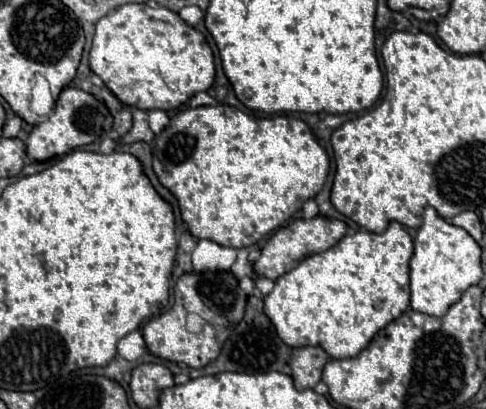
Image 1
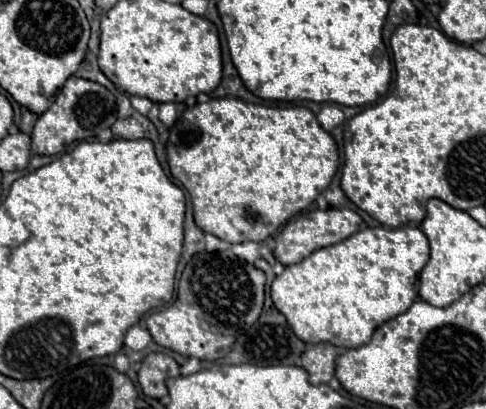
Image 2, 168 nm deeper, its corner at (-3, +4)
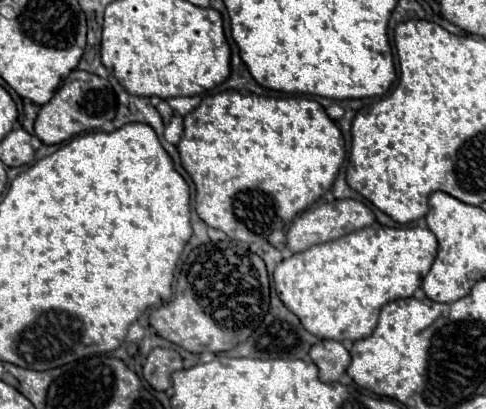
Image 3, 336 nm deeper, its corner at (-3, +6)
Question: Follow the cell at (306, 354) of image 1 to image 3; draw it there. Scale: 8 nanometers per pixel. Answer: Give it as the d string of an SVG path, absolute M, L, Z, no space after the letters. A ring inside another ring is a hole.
M321 340L313 344L313 348L309 350L309 358L319 368L319 378L323 382L337 382L351 362L347 348L335 340Z

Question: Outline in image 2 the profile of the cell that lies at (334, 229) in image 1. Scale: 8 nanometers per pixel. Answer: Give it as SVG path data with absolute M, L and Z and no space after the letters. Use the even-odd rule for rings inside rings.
M331 206L327 210L315 210L315 212L299 214L291 222L287 222L279 230L279 234L275 236L275 244L277 244L275 246L275 258L279 262L283 262L285 266L301 262L311 252L315 252L319 248L325 248L325 246L331 246L331 244L337 244L337 242L349 238L351 234L355 234L361 228L361 224L363 224L361 216L355 210L349 210L349 208L333 208Z

